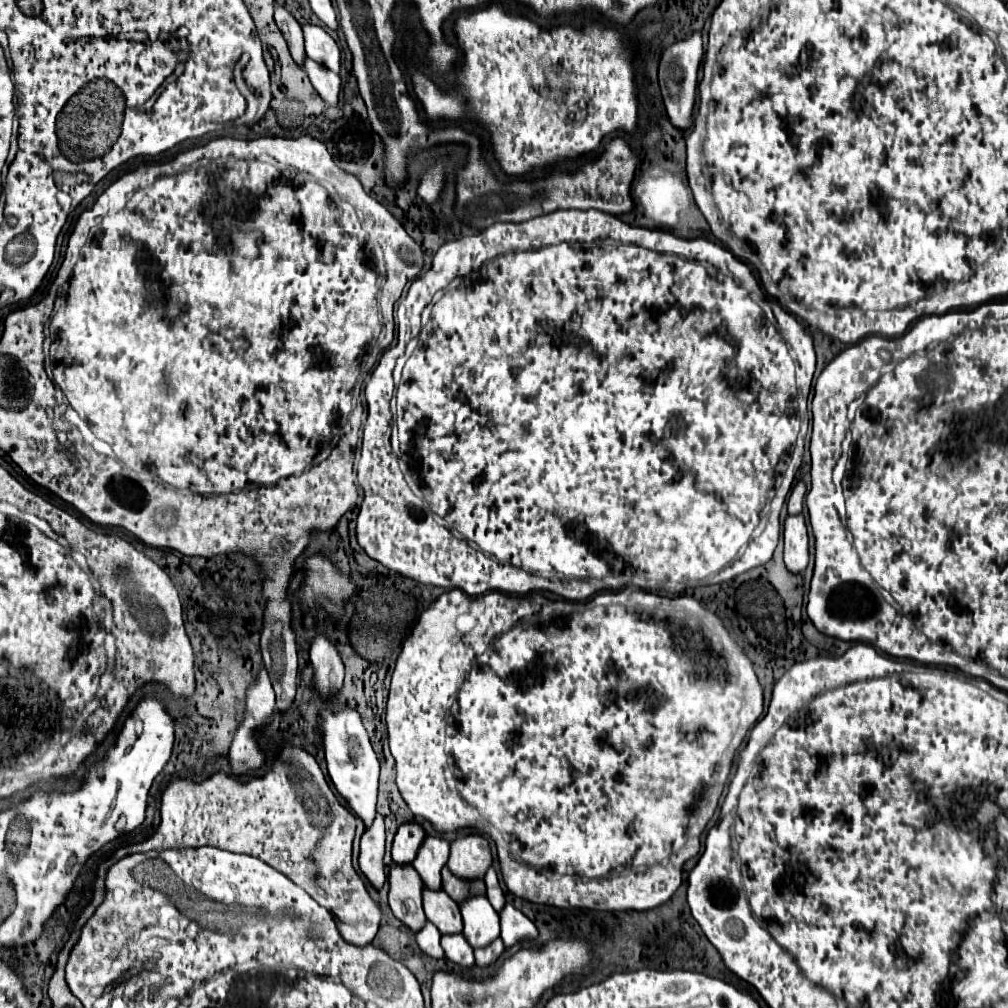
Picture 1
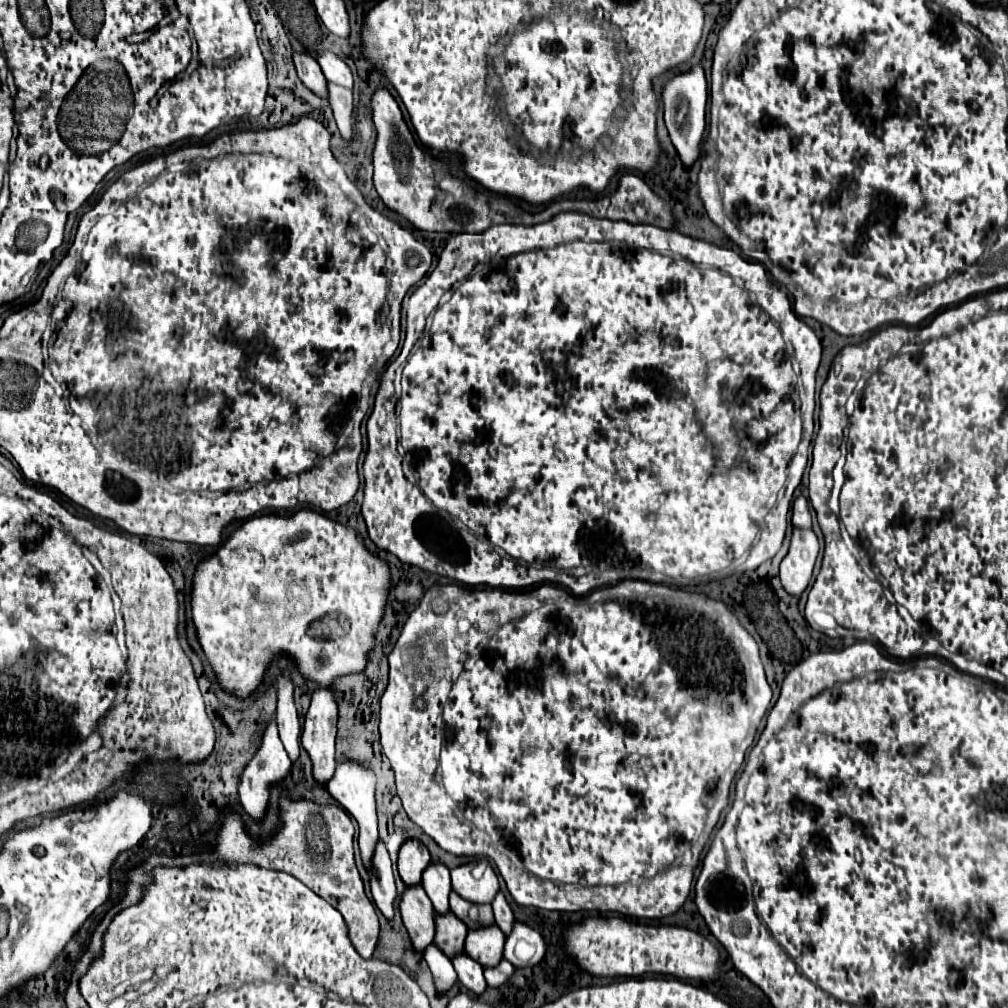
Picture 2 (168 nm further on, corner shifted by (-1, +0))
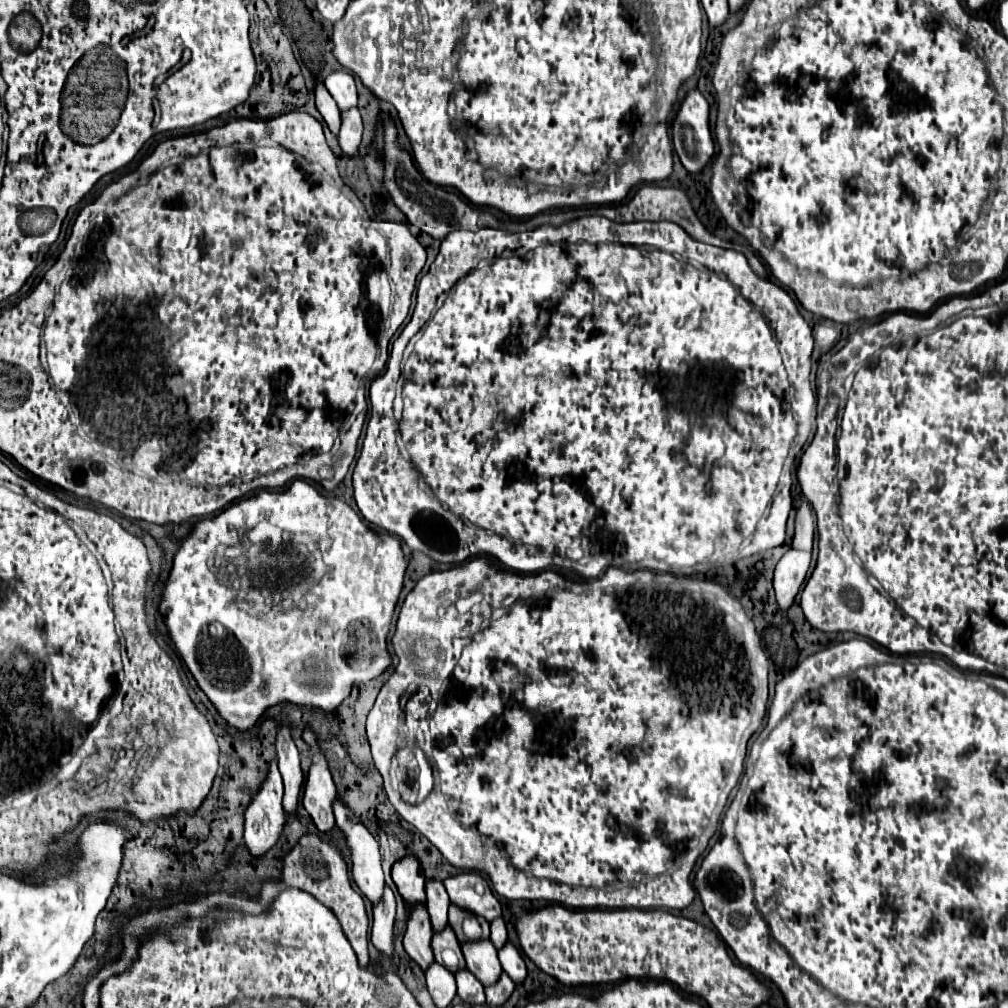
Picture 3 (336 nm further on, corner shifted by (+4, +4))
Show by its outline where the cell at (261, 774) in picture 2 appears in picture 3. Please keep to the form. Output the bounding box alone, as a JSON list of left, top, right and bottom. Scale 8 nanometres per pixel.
[245,759,285,855]

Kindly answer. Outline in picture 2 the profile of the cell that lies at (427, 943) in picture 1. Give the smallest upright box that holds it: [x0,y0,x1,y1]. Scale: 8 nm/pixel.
[424,945,458,995]

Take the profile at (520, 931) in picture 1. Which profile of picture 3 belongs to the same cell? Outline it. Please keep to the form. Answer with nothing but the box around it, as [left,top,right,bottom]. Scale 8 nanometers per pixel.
[499,941,527,983]

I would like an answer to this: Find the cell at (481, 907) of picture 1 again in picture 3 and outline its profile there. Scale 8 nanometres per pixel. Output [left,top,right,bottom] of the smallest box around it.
[461,939,501,985]

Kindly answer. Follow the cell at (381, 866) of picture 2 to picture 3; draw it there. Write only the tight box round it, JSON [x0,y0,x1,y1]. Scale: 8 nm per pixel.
[371,885,395,953]

